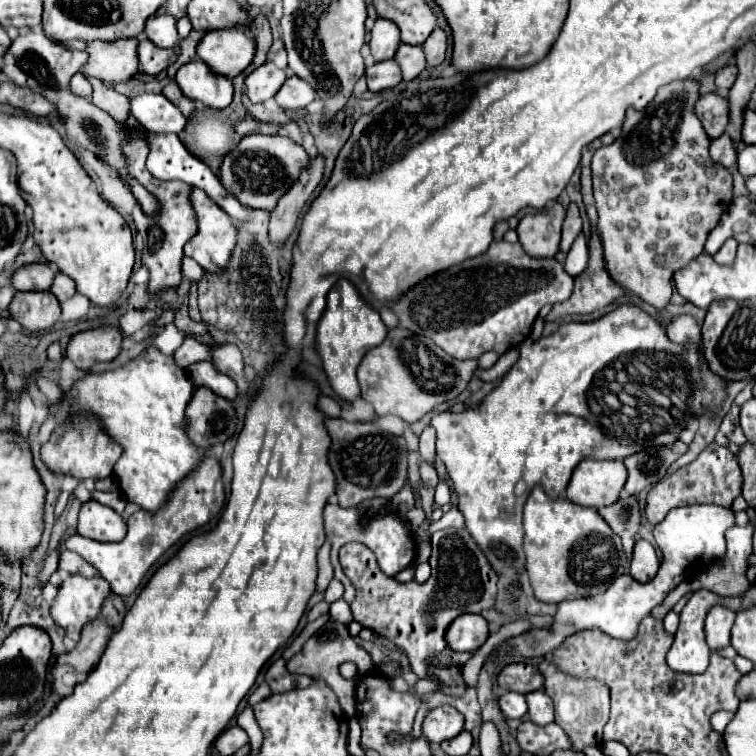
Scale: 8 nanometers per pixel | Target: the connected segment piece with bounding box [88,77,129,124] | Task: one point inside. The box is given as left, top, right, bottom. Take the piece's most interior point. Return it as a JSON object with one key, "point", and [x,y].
{"point":[117,105]}

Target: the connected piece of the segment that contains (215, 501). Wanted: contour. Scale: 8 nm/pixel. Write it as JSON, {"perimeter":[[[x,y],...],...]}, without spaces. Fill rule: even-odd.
{"perimeter":[[[203,456],[199,468],[193,470],[177,488],[173,488],[173,496],[169,496],[169,504],[161,508],[161,512],[145,512],[139,510],[127,520],[127,536],[121,542],[99,542],[89,540],[79,534],[65,538],[65,548],[83,556],[99,574],[111,584],[111,590],[119,596],[129,596],[141,584],[145,572],[155,564],[155,560],[167,552],[183,534],[207,524],[213,516],[217,516],[225,502],[225,488],[221,480],[221,464],[211,456]]]}

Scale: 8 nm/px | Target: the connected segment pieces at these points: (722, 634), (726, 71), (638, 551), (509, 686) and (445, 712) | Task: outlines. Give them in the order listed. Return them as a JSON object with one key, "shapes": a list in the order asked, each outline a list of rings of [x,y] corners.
{"shapes":[[[[713,606],[705,620],[705,636],[709,648],[725,648],[731,644],[729,630],[733,626],[735,612],[723,606]]],[[[725,66],[723,70],[717,72],[715,84],[717,84],[719,88],[731,88],[733,82],[735,82],[735,78],[737,78],[737,66]]],[[[637,540],[631,558],[631,576],[639,582],[649,582],[657,574],[657,570],[659,570],[659,560],[655,548],[645,540]]],[[[509,664],[499,672],[497,684],[503,690],[529,694],[529,692],[535,692],[535,690],[543,688],[543,676],[531,664]]],[[[453,706],[433,708],[425,716],[421,730],[431,744],[439,744],[457,736],[463,730],[463,714],[457,712]]]]}

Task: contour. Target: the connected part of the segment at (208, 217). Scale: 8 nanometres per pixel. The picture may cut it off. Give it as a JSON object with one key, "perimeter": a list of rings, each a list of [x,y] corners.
{"perimeter":[[[193,188],[189,200],[197,216],[199,234],[191,238],[187,250],[195,254],[199,248],[199,264],[203,270],[223,272],[237,244],[237,228],[233,220],[205,196],[205,192]]]}

